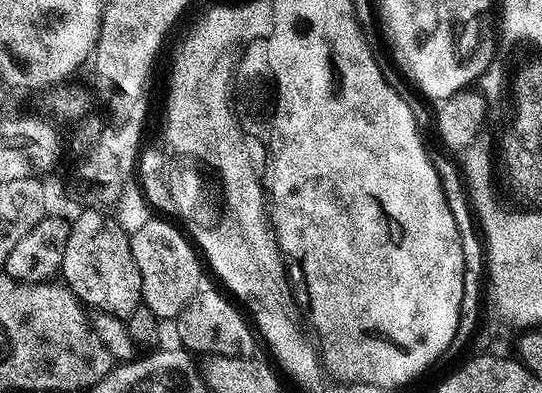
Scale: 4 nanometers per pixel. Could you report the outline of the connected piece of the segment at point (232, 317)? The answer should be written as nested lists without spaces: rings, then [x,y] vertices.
[[[200,289],[193,297],[193,301],[189,301],[189,305],[185,305],[185,309],[181,309],[179,318],[174,320],[173,323],[180,341],[183,342],[180,344],[192,353],[201,351],[201,355],[205,357],[217,355],[224,355],[225,357],[254,356],[256,354],[255,341],[257,342],[257,335],[249,322],[248,316],[242,311],[243,316],[234,307],[236,304],[222,290],[219,291]]]

